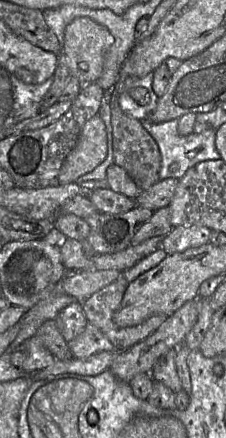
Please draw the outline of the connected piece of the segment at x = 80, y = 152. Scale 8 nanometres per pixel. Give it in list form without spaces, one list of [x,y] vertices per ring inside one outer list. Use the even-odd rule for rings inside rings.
[[[96,115],[85,123],[76,146],[64,160],[59,184],[76,182],[78,178],[99,166],[107,155],[106,126],[100,116]]]

